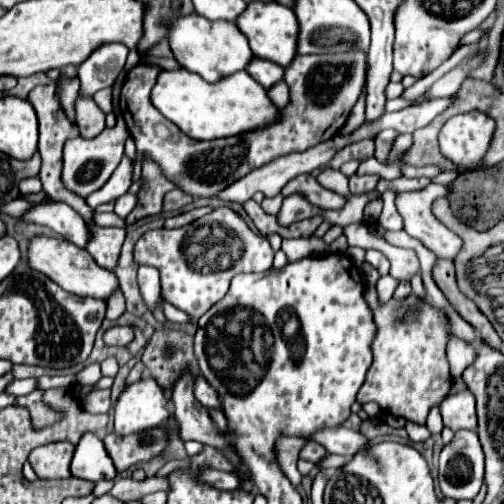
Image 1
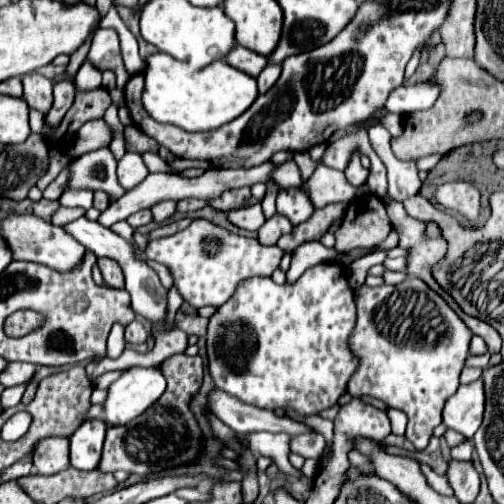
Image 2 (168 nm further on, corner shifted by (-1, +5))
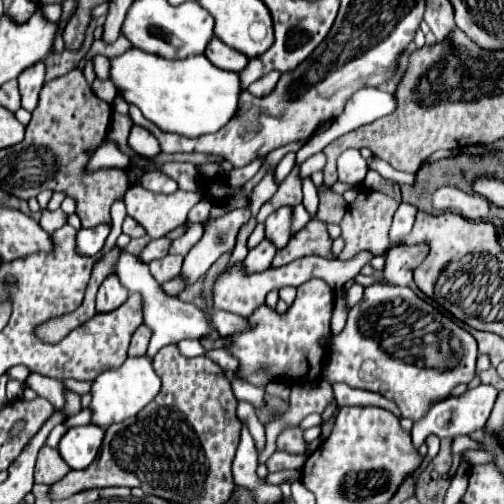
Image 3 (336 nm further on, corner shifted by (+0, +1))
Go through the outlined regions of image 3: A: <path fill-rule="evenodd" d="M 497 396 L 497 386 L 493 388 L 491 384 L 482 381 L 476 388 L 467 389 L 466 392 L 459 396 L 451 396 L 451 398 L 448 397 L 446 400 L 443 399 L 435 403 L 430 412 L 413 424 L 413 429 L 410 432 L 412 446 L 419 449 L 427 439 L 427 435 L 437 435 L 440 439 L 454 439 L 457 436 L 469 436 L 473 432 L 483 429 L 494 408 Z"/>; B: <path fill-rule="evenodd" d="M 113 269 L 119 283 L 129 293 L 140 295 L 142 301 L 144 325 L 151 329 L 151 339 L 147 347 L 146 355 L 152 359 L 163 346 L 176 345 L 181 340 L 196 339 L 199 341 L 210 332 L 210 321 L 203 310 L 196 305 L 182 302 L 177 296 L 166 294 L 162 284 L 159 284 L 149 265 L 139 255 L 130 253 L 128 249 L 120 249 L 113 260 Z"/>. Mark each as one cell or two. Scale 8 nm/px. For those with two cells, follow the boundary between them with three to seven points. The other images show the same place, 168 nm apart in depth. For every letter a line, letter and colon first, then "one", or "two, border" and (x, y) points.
A: one
B: one

